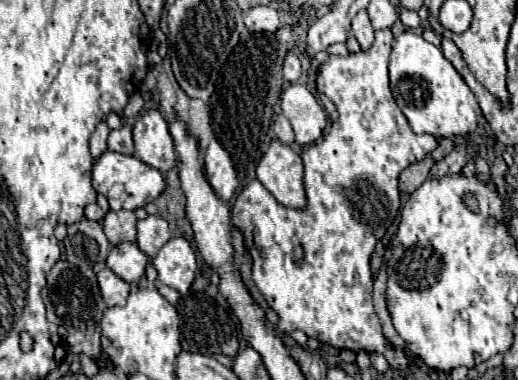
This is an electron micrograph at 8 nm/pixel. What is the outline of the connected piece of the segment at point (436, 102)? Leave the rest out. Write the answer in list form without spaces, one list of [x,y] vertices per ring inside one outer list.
[[[405,30],[399,38],[395,38],[391,60],[389,60],[389,76],[391,76],[391,92],[409,120],[409,126],[415,134],[431,134],[435,138],[443,136],[465,136],[477,126],[477,102],[465,80],[457,74],[449,60],[445,60],[443,52],[429,44],[423,36],[413,30]]]

